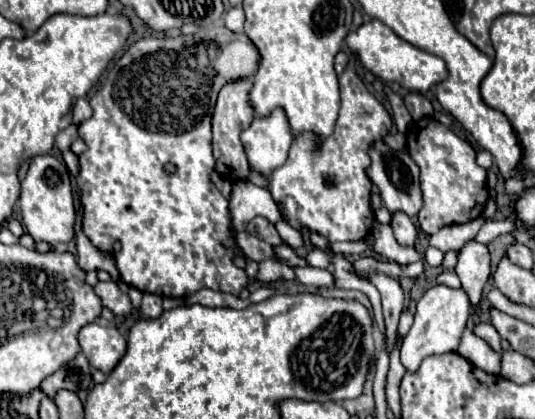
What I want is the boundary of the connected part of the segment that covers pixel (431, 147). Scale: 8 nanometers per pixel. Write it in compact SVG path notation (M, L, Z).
M420 119L410 127L408 153L420 167L424 207L418 213L418 223L424 233L432 235L444 225L468 223L482 215L488 201L486 169L476 165L476 151L470 143L462 141L434 119Z

